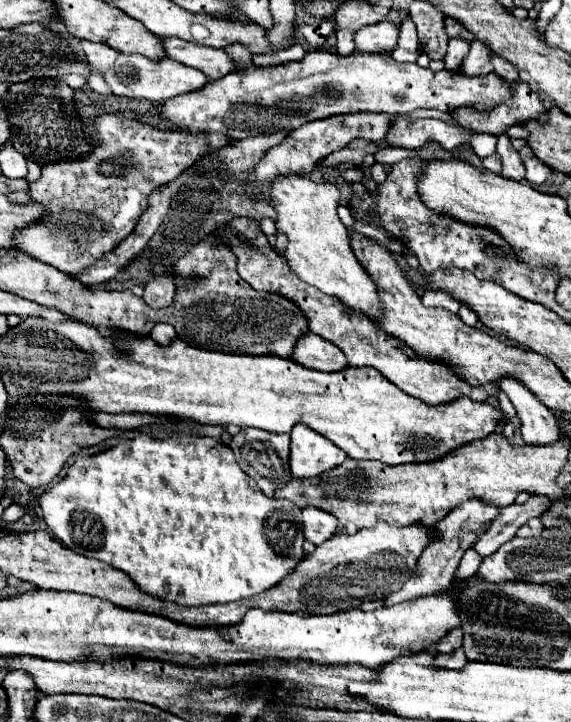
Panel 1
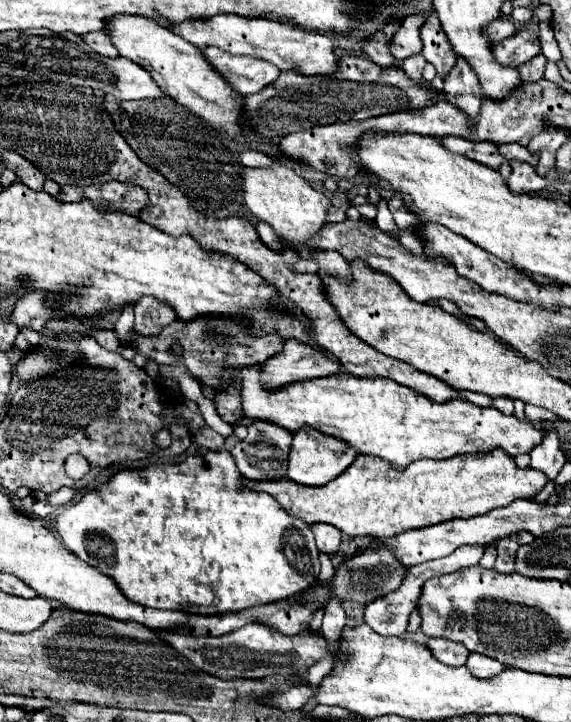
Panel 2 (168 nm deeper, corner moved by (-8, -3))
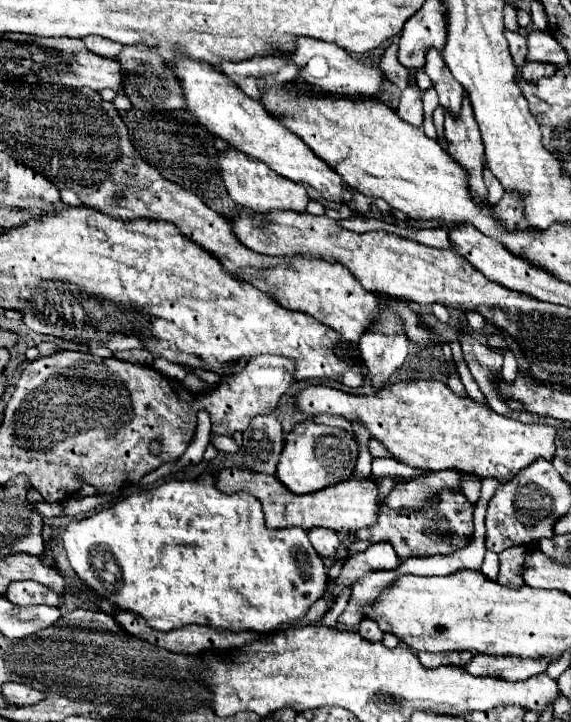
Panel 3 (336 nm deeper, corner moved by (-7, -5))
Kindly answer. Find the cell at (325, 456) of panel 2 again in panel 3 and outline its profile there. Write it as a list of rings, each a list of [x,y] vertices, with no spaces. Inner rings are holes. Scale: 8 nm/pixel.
[[[303,421],[293,427],[285,437],[285,447],[277,465],[277,479],[293,493],[315,493],[339,481],[345,481],[357,463],[357,443],[351,433],[339,427],[317,425],[315,421]]]

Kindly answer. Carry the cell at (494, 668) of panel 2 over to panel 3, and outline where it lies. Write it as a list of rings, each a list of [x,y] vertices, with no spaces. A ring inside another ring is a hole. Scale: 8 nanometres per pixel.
[[[475,655],[465,667],[477,677],[497,677],[505,681],[523,681],[547,669],[547,661],[523,661],[521,657],[483,657]]]

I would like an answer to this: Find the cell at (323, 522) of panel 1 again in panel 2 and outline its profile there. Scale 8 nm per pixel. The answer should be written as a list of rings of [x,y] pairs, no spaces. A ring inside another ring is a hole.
[[[318,523],[314,527],[310,527],[314,537],[316,537],[316,545],[322,553],[328,553],[328,555],[334,555],[338,553],[338,547],[340,547],[340,539],[342,539],[342,533],[332,527],[332,525],[326,525],[326,523]]]

